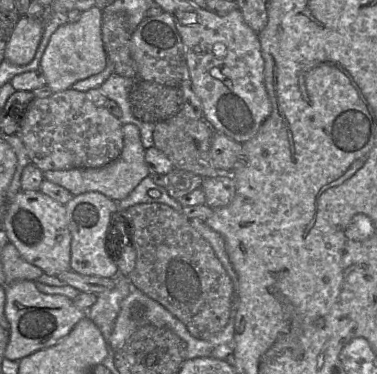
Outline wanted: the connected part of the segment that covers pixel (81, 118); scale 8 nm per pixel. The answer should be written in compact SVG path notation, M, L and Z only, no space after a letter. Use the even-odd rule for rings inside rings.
M73 88L52 93L46 98L35 98L27 107L21 120L20 136L26 148L30 162L38 167L42 172L50 170L69 170L73 168L101 168L116 160L123 150L123 132L121 120L113 116L105 107L95 106L84 92L74 90Z

